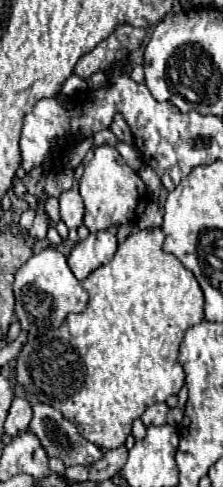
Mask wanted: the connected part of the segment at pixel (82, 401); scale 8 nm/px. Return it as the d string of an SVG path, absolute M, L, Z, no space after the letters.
M161 229L131 233L119 243L115 257L83 281L83 289L91 299L87 311L67 315L61 329L49 331L41 339L29 339L17 357L17 379L25 391L33 399L59 409L77 425L79 435L101 449L121 447L131 435L131 423L139 419L149 405L163 403L167 397L179 393L185 381L179 363L183 335L189 327L203 321L203 291L197 279L175 255L163 253L161 245Z

